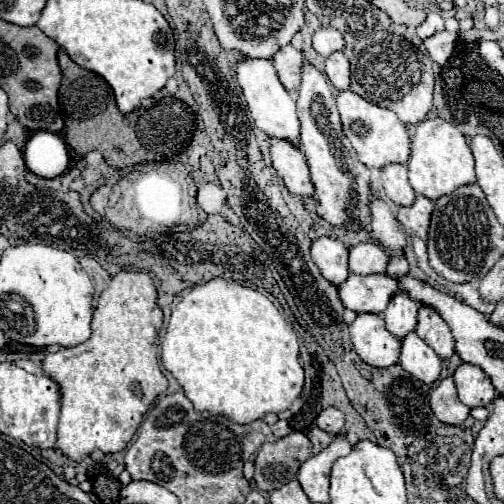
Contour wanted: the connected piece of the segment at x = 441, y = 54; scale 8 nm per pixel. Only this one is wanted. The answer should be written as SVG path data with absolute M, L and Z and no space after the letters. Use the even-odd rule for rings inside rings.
M438 32L438 34L430 36L430 38L426 38L426 40L424 40L424 46L426 46L430 58L432 58L436 64L444 66L444 64L448 62L448 58L452 56L452 52L454 52L456 34Z

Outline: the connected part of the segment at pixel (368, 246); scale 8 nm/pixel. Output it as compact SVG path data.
M362 242L350 248L350 272L354 274L378 274L386 272L388 256L386 252L372 242Z

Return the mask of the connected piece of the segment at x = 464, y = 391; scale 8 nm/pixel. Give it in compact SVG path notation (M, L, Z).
M460 364L454 370L452 378L454 378L456 390L458 390L460 402L466 404L468 408L488 406L496 398L496 390L480 366Z

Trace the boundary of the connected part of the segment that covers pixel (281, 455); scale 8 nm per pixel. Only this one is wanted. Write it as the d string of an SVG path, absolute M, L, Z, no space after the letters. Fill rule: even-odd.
M292 432L272 444L264 444L254 462L254 482L258 490L272 492L294 480L300 464L310 456L312 442L302 432Z

